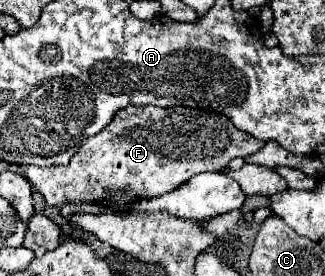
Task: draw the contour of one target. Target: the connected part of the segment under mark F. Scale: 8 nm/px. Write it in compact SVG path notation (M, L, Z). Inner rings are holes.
M127 106L123 108L111 124L107 124L99 134L87 138L87 142L79 148L79 152L71 158L67 166L27 166L25 178L31 182L31 186L45 198L49 206L61 208L65 202L105 202L105 200L117 200L119 194L127 194L131 198L155 198L163 196L187 180L191 180L195 174L201 172L219 172L225 170L229 160L241 156L247 158L261 150L265 146L263 140L253 138L247 132L237 130L227 116L217 112L205 112L199 108L185 108L185 106L173 106L173 108L155 108L155 106Z

